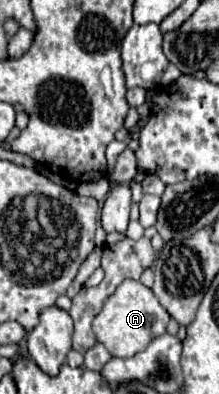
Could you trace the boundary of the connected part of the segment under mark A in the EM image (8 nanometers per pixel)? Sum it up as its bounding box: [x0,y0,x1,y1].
[92,279,170,357]

